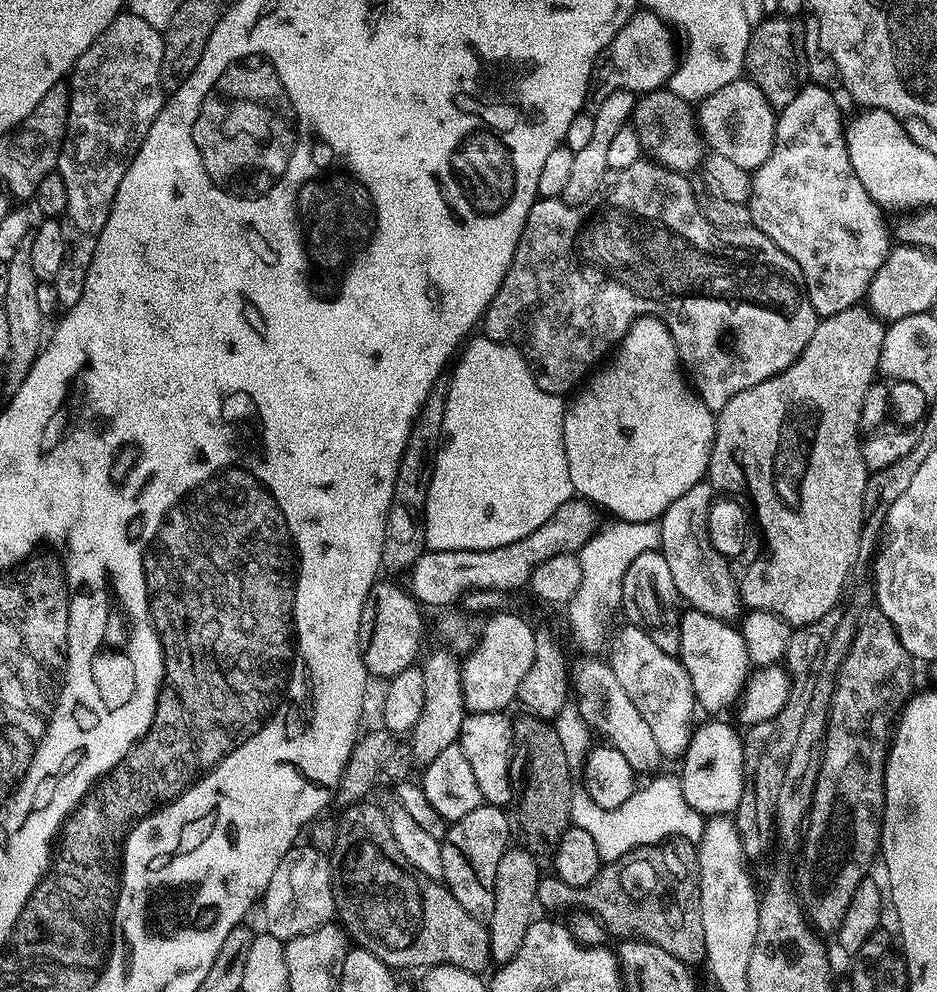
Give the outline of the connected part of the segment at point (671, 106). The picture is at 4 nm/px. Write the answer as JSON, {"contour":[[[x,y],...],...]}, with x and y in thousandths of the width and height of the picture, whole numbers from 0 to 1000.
{"contour":[[[712,88],[698,93],[686,94],[680,100],[672,118],[672,128],[683,146],[683,152],[691,160],[714,169],[716,173],[739,175],[748,166],[753,155],[752,146],[734,115],[735,104]]]}

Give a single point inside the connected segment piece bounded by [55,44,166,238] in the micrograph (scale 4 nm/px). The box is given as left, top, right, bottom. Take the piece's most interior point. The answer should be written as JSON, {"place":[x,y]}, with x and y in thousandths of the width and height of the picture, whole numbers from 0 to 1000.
{"place":[114,125]}

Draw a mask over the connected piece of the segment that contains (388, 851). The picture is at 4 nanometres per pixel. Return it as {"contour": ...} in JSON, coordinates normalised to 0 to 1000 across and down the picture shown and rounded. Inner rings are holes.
{"contour":[[[393,809],[370,811],[358,828],[359,844],[352,860],[354,904],[367,939],[419,978],[479,972],[515,981],[515,976],[526,971],[520,934],[497,921],[471,888],[449,883],[433,869],[433,861],[416,841],[411,818]]]}

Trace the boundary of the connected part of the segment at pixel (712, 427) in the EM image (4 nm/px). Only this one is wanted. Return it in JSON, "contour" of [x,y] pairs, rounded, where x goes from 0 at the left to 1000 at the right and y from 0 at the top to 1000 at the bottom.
{"contour":[[[680,319],[671,327],[674,328],[671,329],[670,336],[667,339],[665,336],[661,340],[660,346],[652,356],[652,359],[654,358],[653,364],[651,364],[651,359],[651,362],[644,370],[633,374],[626,380],[622,390],[609,400],[609,402],[612,401],[610,407],[608,403],[608,406],[603,410],[602,453],[604,454],[604,466],[608,470],[610,494],[616,501],[631,504],[637,512],[644,514],[646,517],[654,516],[654,521],[661,522],[663,525],[685,527],[689,524],[699,525],[701,522],[708,520],[709,515],[719,505],[728,502],[728,498],[732,498],[732,494],[736,494],[736,490],[748,487],[755,481],[756,467],[758,466],[758,458],[760,457],[760,447],[765,444],[764,419],[748,405],[747,400],[743,398],[737,386],[732,382],[731,376],[728,374],[726,359],[721,356],[721,346],[713,330],[709,328],[709,324],[702,322],[700,319]]]}

